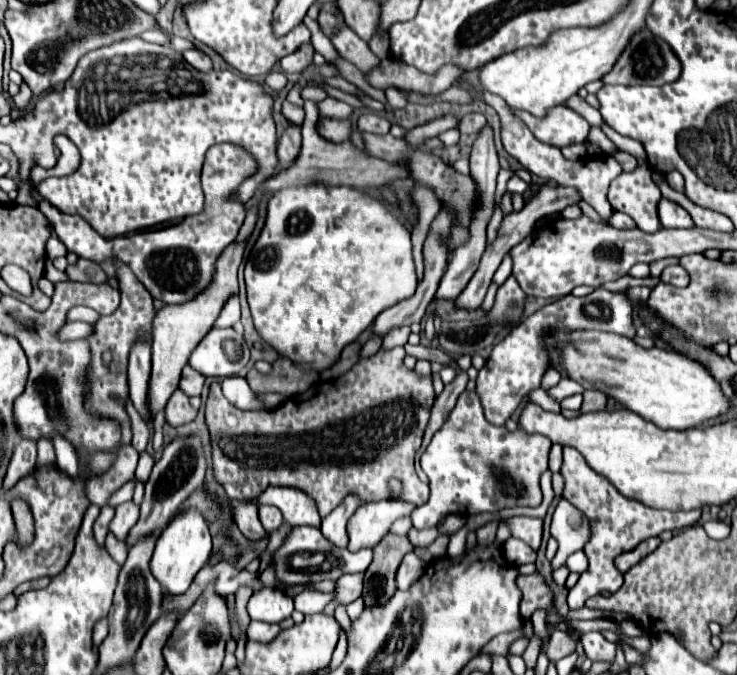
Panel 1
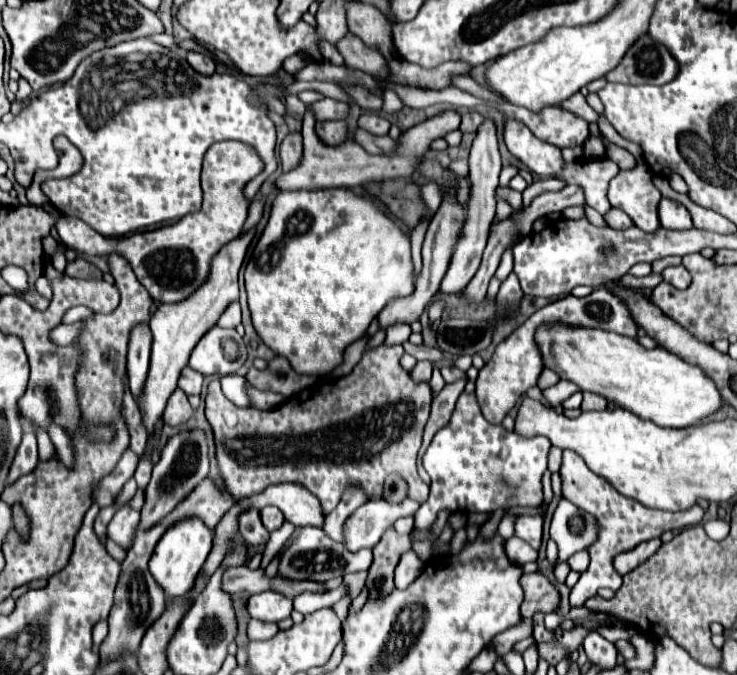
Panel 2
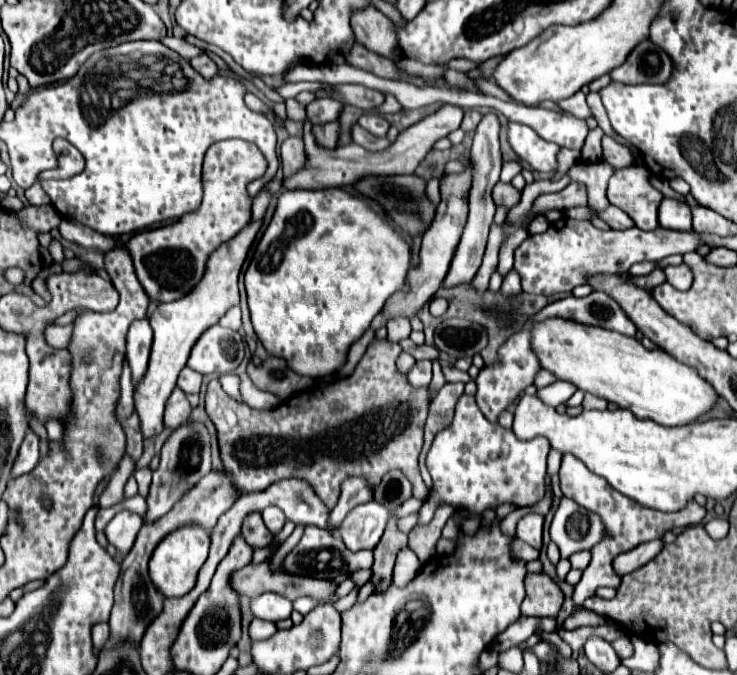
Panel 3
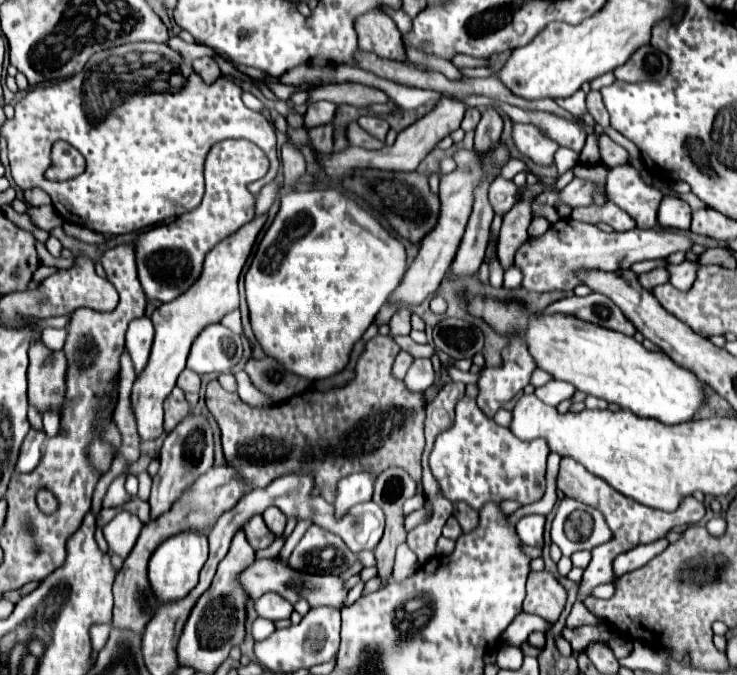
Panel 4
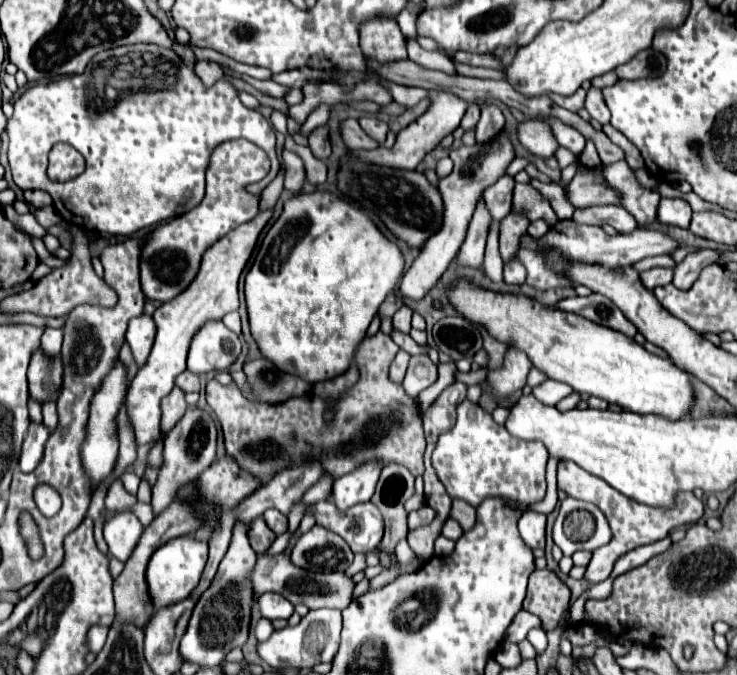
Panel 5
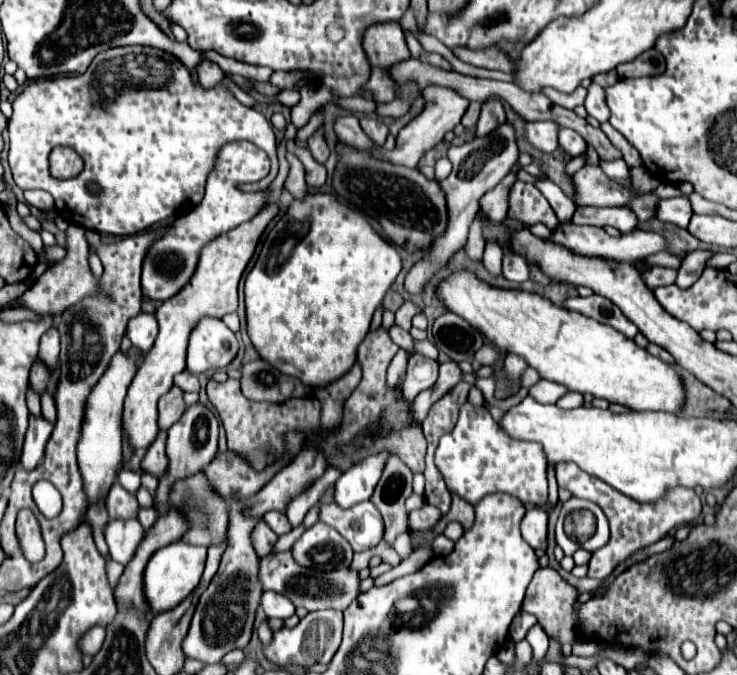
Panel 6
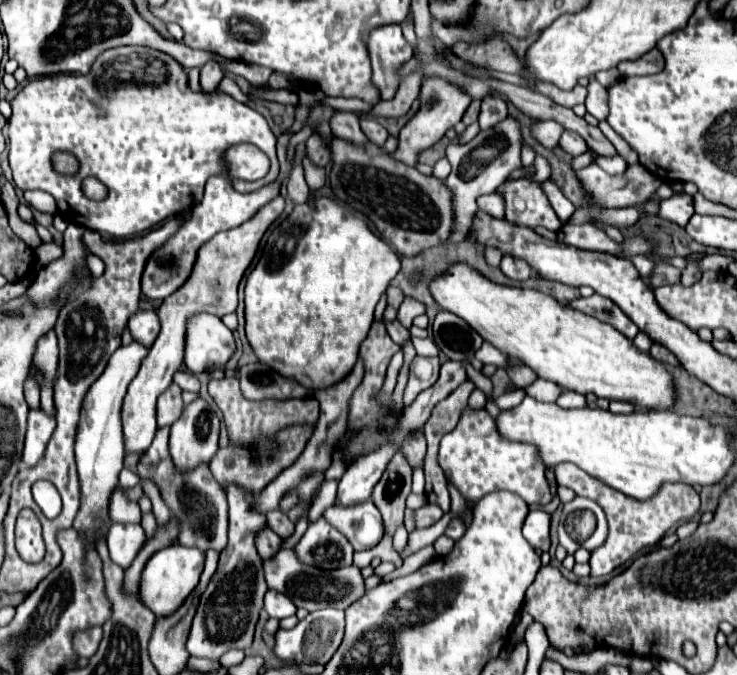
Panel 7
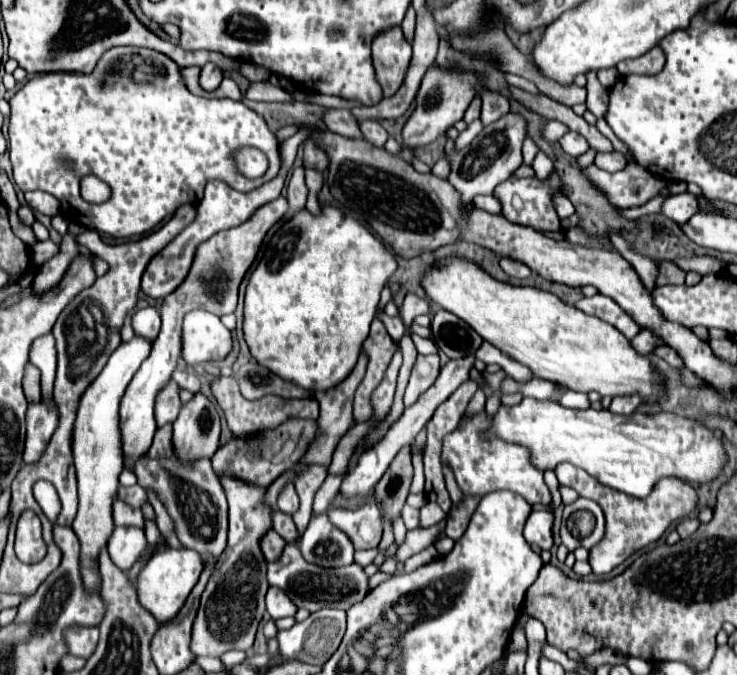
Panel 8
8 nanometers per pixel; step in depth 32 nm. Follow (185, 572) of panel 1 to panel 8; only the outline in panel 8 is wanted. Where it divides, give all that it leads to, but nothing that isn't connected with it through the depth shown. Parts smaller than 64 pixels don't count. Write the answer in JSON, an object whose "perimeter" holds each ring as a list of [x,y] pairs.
{"perimeter":[[[166,548],[162,552],[154,552],[144,564],[136,586],[140,604],[144,604],[144,608],[148,608],[148,612],[152,612],[158,618],[158,622],[168,622],[168,618],[176,616],[176,612],[182,608],[184,600],[196,586],[202,570],[204,570],[204,560],[202,554],[196,550]]]}

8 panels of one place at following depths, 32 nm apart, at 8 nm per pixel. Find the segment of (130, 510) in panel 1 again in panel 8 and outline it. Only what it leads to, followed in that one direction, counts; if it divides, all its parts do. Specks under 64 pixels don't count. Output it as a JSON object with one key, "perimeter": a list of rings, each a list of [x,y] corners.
{"perimeter":[[[114,526],[112,536],[108,540],[110,558],[124,572],[132,568],[132,564],[136,562],[136,556],[140,556],[140,552],[146,546],[148,542],[146,542],[144,530],[136,526]]]}

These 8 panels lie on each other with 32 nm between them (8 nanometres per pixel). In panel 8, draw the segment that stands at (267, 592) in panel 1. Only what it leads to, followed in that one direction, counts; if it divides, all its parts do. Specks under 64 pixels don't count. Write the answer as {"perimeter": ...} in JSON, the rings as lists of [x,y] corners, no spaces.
{"perimeter":[[[278,588],[268,590],[268,594],[266,594],[266,610],[274,620],[296,614],[296,606],[292,604],[292,600],[284,592],[280,592]]]}

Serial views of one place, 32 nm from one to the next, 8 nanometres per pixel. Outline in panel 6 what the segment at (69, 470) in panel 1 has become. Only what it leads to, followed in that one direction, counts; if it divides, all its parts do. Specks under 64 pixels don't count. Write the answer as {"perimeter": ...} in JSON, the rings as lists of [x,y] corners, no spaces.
{"perimeter":[[[46,392],[46,394],[42,394],[40,398],[40,402],[41,402],[42,415],[49,422],[55,424],[57,419],[57,412],[56,412],[55,401],[52,394],[50,394],[50,392]]]}

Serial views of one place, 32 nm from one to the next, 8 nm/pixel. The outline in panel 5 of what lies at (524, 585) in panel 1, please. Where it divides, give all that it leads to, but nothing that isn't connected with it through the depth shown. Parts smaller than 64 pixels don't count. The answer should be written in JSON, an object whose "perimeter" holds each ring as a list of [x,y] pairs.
{"perimeter":[[[534,570],[528,580],[524,610],[536,614],[546,630],[556,628],[560,616],[566,616],[570,590],[550,570]]]}

